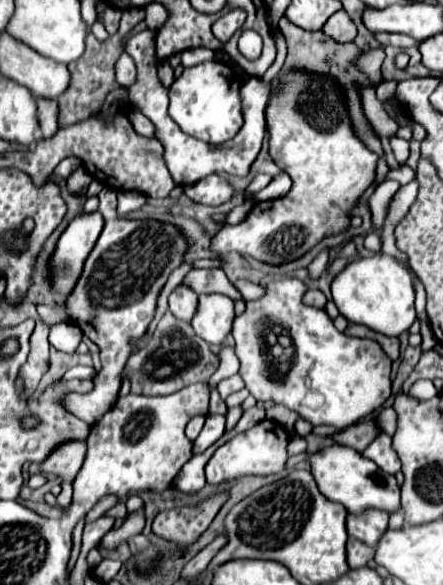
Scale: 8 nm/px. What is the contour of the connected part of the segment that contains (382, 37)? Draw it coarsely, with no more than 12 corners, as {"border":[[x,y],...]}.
{"border":[[375,34],[381,46],[409,48],[417,44],[405,34]]}

